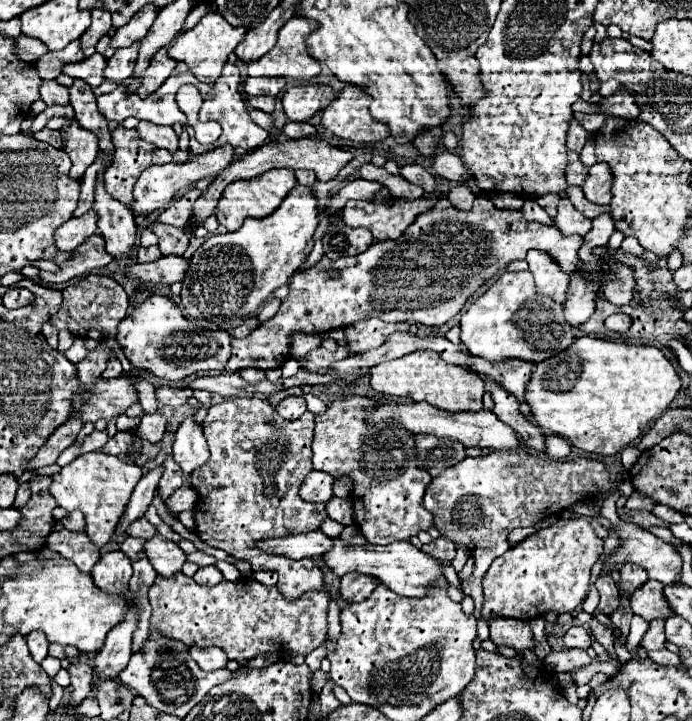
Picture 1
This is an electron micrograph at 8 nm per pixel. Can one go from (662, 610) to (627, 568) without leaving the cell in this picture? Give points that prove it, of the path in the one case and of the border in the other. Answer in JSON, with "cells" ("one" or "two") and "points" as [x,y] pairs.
{"cells":"two","points":[[631,598],[632,595],[635,593],[635,590],[641,589],[642,585],[645,585],[649,581],[649,579]]}

